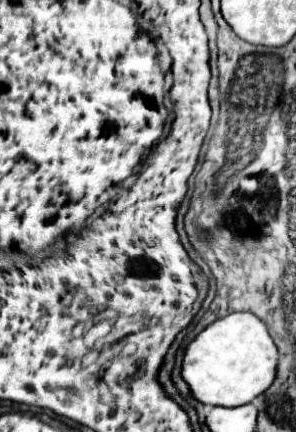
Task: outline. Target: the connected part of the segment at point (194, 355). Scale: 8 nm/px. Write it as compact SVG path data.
M233 312L217 318L201 330L185 348L181 378L187 382L191 396L209 406L243 406L263 394L275 380L277 346L267 334L265 324L251 312Z

